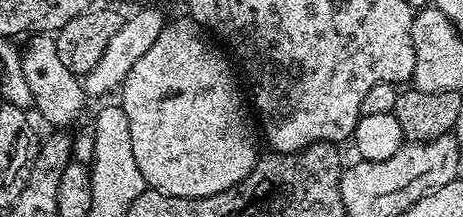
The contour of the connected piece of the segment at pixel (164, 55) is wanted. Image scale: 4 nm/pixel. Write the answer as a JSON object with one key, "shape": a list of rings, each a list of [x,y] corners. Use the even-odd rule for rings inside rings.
{"shape":[[[188,16],[174,22],[173,19],[166,21],[159,32],[159,40],[155,40],[139,60],[135,60],[131,72],[119,87],[119,105],[131,126],[131,152],[135,152],[135,164],[139,164],[139,172],[143,172],[146,187],[160,194],[180,198],[215,196],[215,192],[223,192],[239,184],[259,157],[258,135],[251,118],[249,123],[241,107],[243,86],[235,73],[234,63],[228,57],[225,59],[208,40],[206,31]]]}

